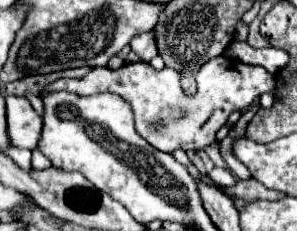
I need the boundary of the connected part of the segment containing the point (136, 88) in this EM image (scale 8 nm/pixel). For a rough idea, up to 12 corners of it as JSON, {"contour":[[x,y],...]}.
{"contour":[[214,57],[186,95],[148,63],[94,67],[50,91],[112,92],[154,149],[200,151],[230,113],[278,99],[260,65]]}

